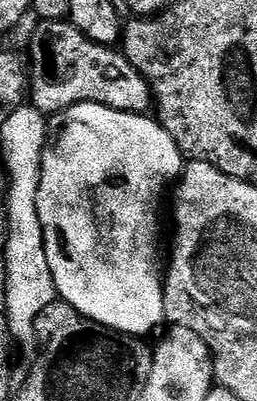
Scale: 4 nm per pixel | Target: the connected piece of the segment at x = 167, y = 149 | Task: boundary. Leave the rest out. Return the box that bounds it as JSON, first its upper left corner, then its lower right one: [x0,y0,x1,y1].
[37,102,185,336]

